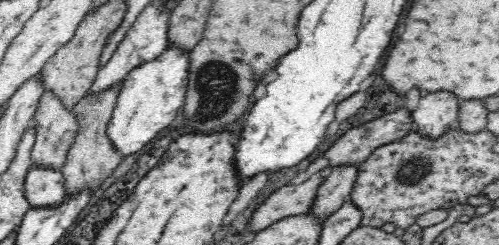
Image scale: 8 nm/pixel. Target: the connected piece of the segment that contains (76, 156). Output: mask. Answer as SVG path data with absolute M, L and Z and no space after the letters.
M116 82L102 91L88 92L71 107L70 110L77 120L78 127L61 169L64 174L66 194L77 192L82 188L95 191L122 161L123 154L114 147L114 143L108 138L108 132L106 132L122 84L123 82Z

